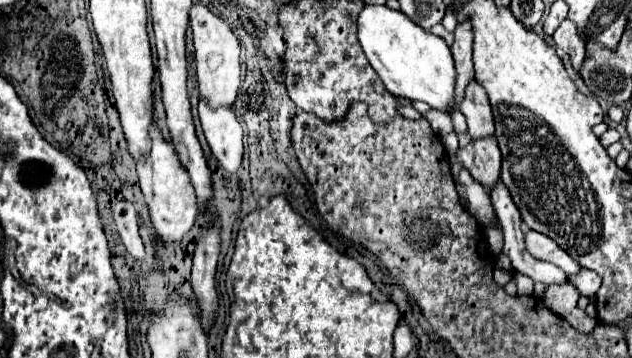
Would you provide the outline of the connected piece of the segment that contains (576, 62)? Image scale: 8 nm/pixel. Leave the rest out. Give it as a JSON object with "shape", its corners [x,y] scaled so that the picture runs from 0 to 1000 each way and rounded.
{"shape":[[[894,53],[881,87],[875,92],[875,115],[881,131],[888,131],[894,148],[900,148],[907,187],[916,198],[922,165],[926,165],[926,115],[916,103],[913,75],[907,59]]]}

